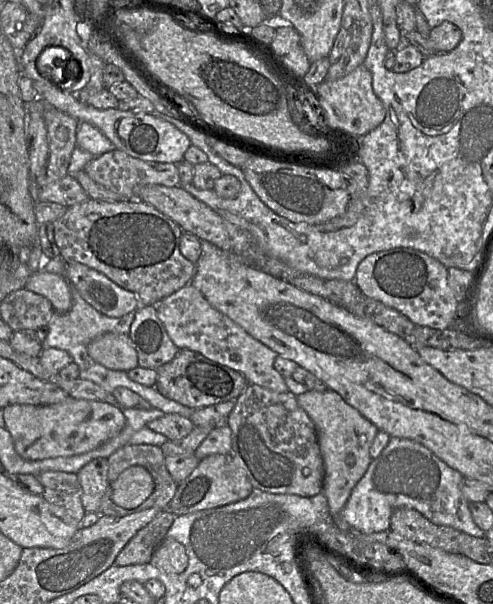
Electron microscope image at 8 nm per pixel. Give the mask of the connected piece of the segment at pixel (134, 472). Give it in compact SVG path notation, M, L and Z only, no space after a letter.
M143 466L125 469L112 484L112 499L124 509L133 509L144 503L154 491L154 480Z

